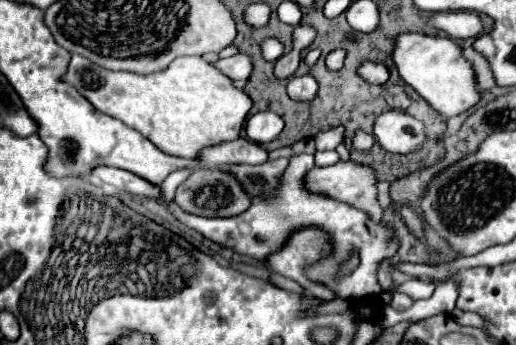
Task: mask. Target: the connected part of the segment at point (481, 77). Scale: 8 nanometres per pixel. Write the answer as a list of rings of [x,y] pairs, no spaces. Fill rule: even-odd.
[[[463,48],[463,56],[473,64],[473,70],[475,70],[475,82],[479,86],[479,90],[489,90],[495,86],[495,80],[493,80],[493,74],[489,72],[489,64],[485,64],[485,58],[475,52],[473,48]]]

